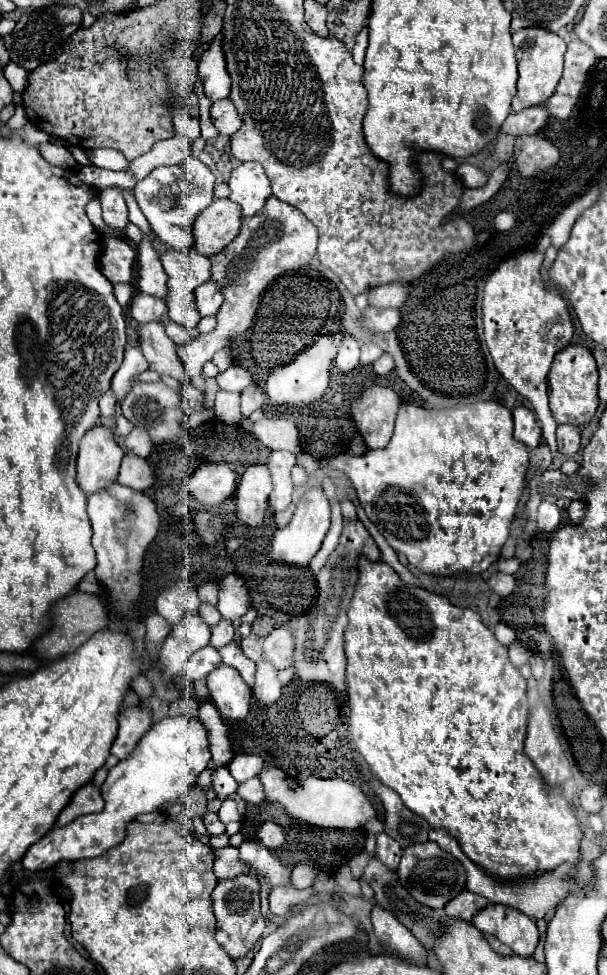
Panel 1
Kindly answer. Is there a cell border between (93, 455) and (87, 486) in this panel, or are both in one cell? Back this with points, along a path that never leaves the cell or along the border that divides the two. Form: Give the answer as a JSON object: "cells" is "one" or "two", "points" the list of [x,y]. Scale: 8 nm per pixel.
{"cells":"one","points":[[92,471]]}

